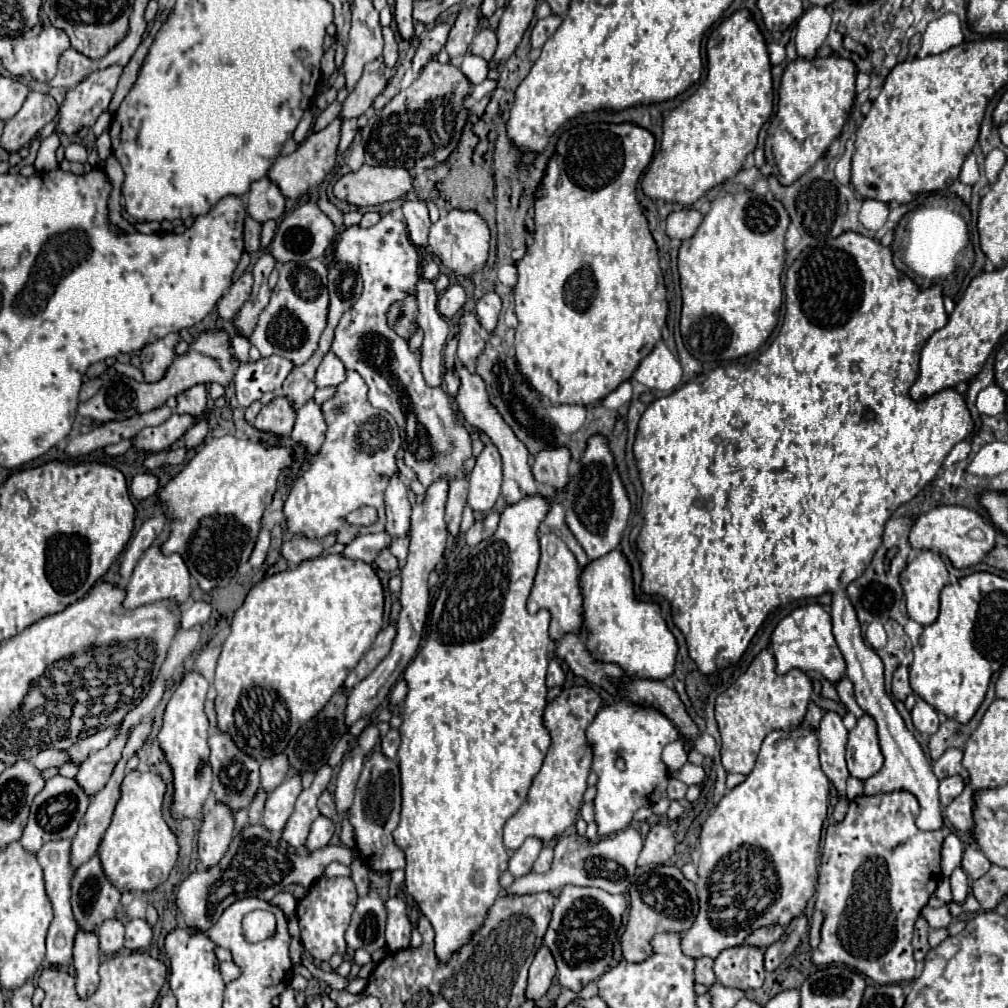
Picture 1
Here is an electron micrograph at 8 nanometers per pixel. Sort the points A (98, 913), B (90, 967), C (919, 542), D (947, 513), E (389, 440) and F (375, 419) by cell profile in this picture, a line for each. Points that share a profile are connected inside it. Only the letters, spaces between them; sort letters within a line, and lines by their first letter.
A
B
C D
E F

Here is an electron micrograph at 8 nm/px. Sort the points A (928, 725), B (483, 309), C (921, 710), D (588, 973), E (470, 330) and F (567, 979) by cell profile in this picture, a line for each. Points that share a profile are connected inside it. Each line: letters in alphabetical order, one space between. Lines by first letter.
A C
B
D F
E

